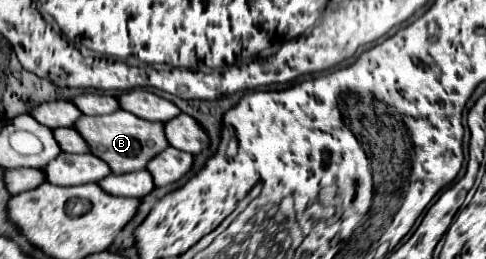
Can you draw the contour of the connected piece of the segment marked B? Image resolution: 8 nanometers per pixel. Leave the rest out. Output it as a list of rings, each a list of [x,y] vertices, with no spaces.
[[[117,110],[107,116],[79,116],[73,128],[87,142],[89,152],[101,158],[111,168],[113,174],[127,174],[127,172],[143,170],[153,156],[157,156],[159,152],[167,148],[167,138],[163,136],[161,122],[149,122],[125,110]]]

